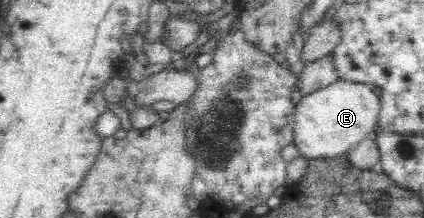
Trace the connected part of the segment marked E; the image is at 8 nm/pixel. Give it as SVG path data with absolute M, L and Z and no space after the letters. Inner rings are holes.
M338 79L334 84L303 95L296 106L293 145L308 161L316 157L340 156L359 141L374 135L381 101L373 87Z

